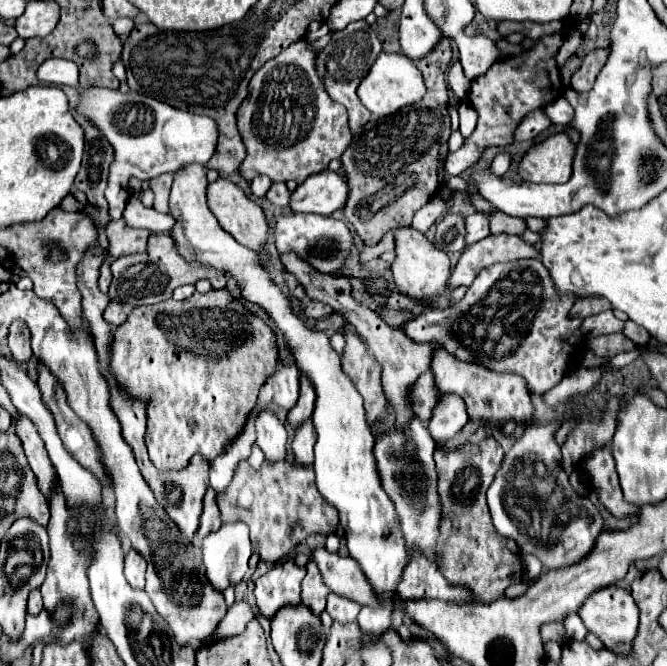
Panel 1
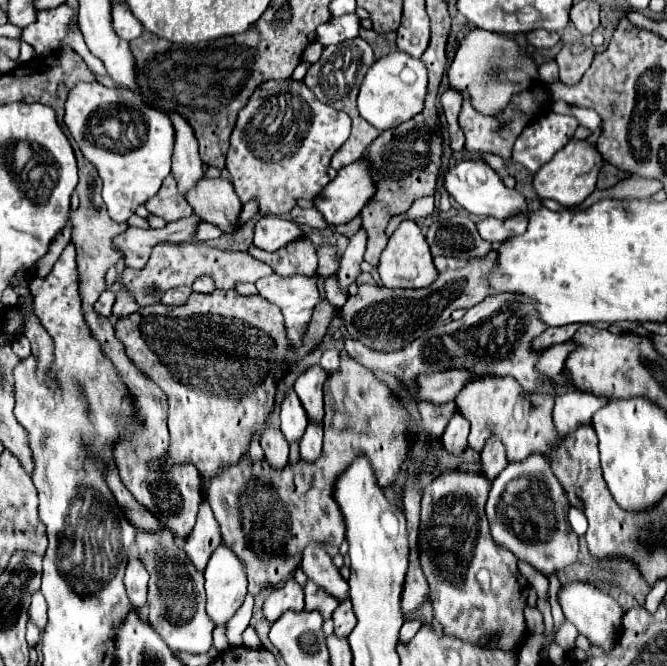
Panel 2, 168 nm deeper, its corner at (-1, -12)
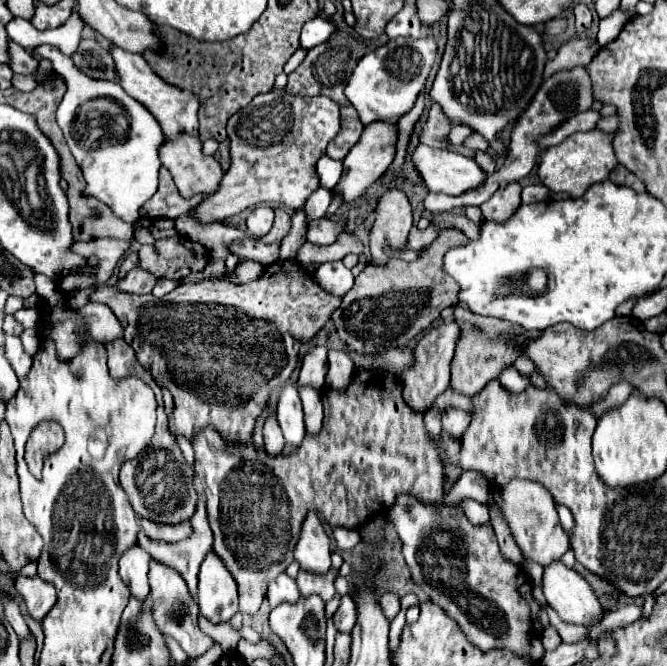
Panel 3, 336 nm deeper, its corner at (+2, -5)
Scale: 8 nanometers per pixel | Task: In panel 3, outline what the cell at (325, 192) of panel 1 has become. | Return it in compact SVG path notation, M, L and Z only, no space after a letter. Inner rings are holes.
M373 121L365 125L361 139L353 145L353 149L345 157L343 175L339 181L339 191L345 201L353 201L365 193L365 189L379 179L391 165L395 157L395 143L397 143L397 121Z

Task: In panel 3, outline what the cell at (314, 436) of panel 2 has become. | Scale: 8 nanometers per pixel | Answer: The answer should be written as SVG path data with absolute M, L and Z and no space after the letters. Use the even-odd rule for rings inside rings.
M299 387L299 395L301 395L301 401L303 401L307 433L315 435L315 433L319 433L321 421L323 421L323 397L313 387Z

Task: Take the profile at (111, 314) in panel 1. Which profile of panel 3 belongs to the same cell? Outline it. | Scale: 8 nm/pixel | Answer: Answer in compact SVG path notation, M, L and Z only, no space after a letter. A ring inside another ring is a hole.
M133 267L127 277L123 281L119 281L119 289L127 291L127 293L151 293L151 289L155 287L157 277L153 277L149 271L141 269L141 267Z

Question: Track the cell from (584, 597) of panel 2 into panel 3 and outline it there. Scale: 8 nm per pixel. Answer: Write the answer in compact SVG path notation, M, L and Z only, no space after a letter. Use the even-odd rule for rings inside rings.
M553 561L543 571L543 595L565 623L583 627L601 621L603 609L591 585L571 567Z

